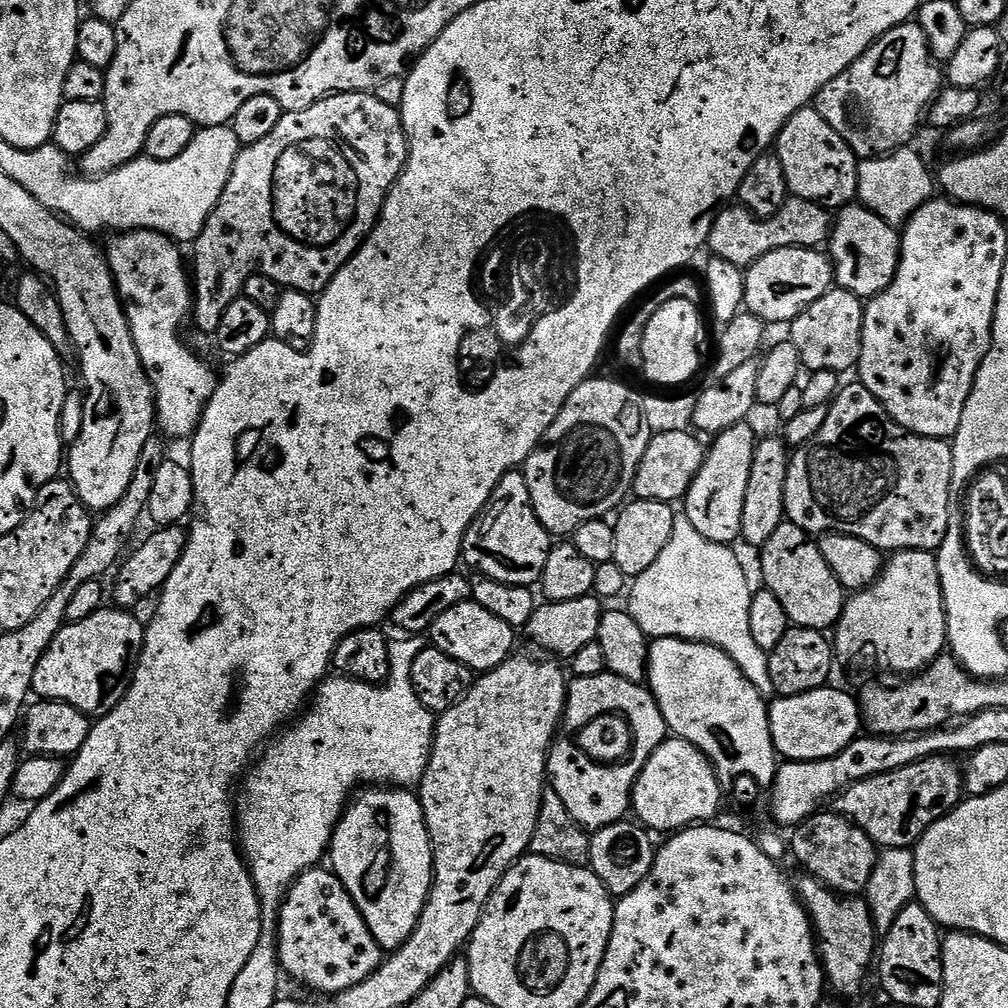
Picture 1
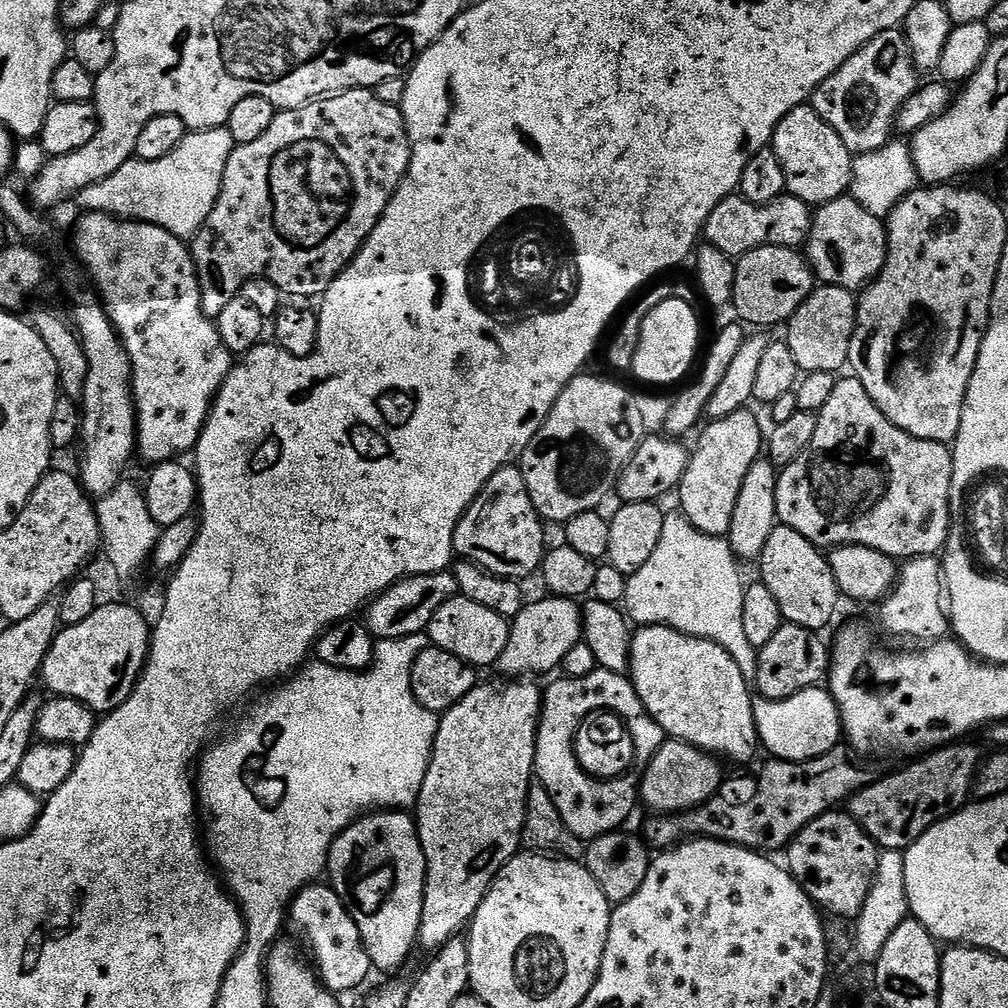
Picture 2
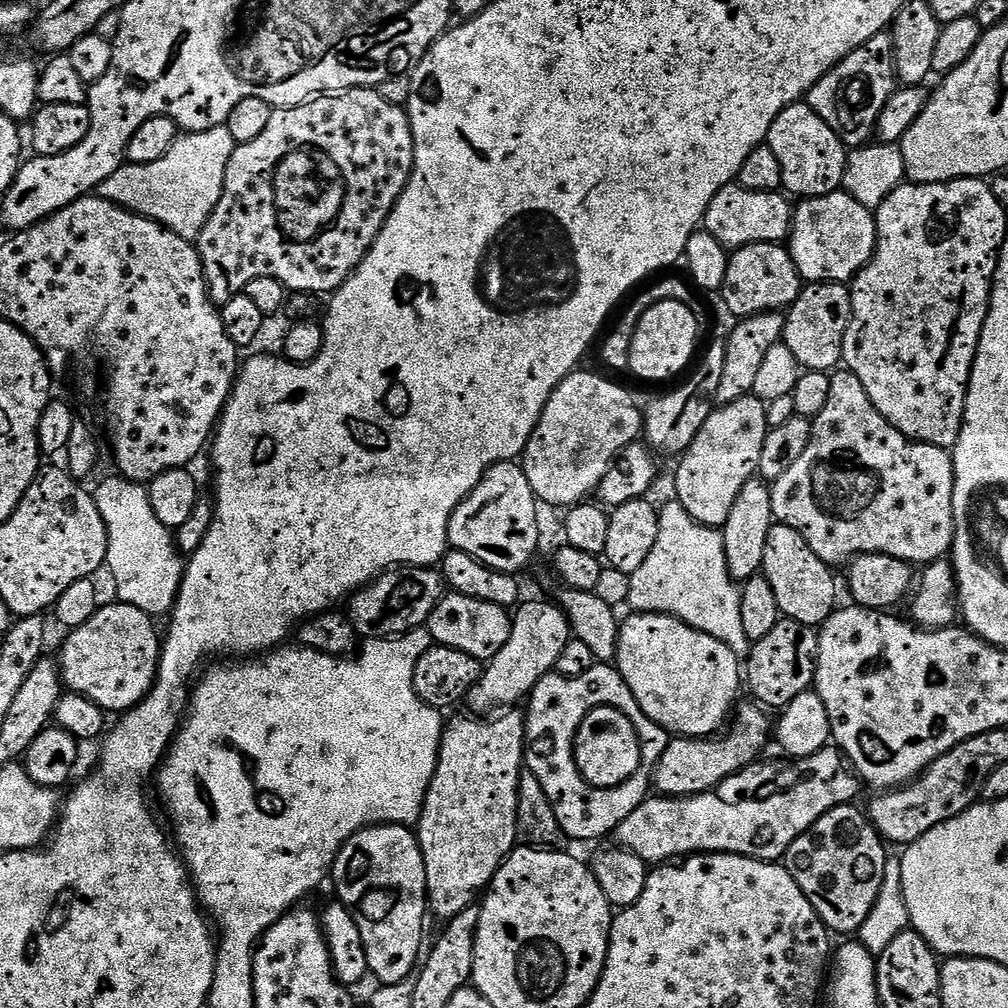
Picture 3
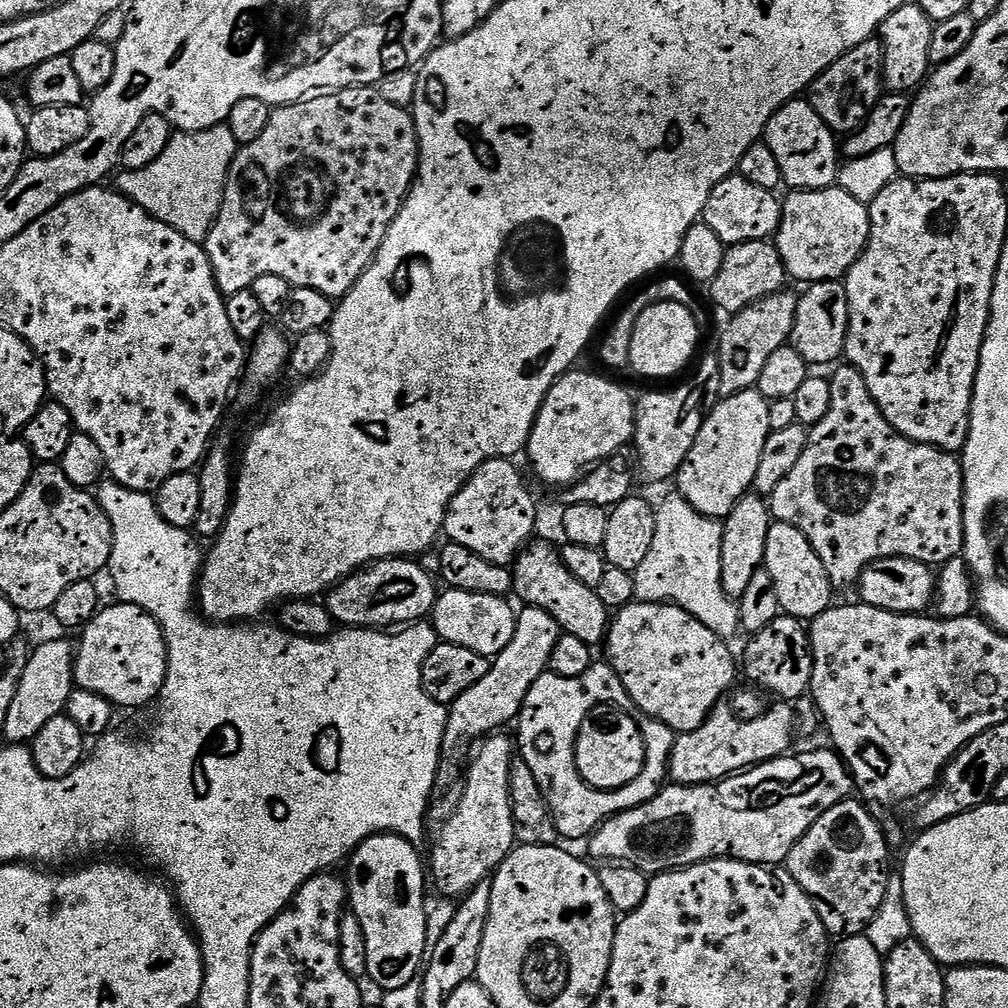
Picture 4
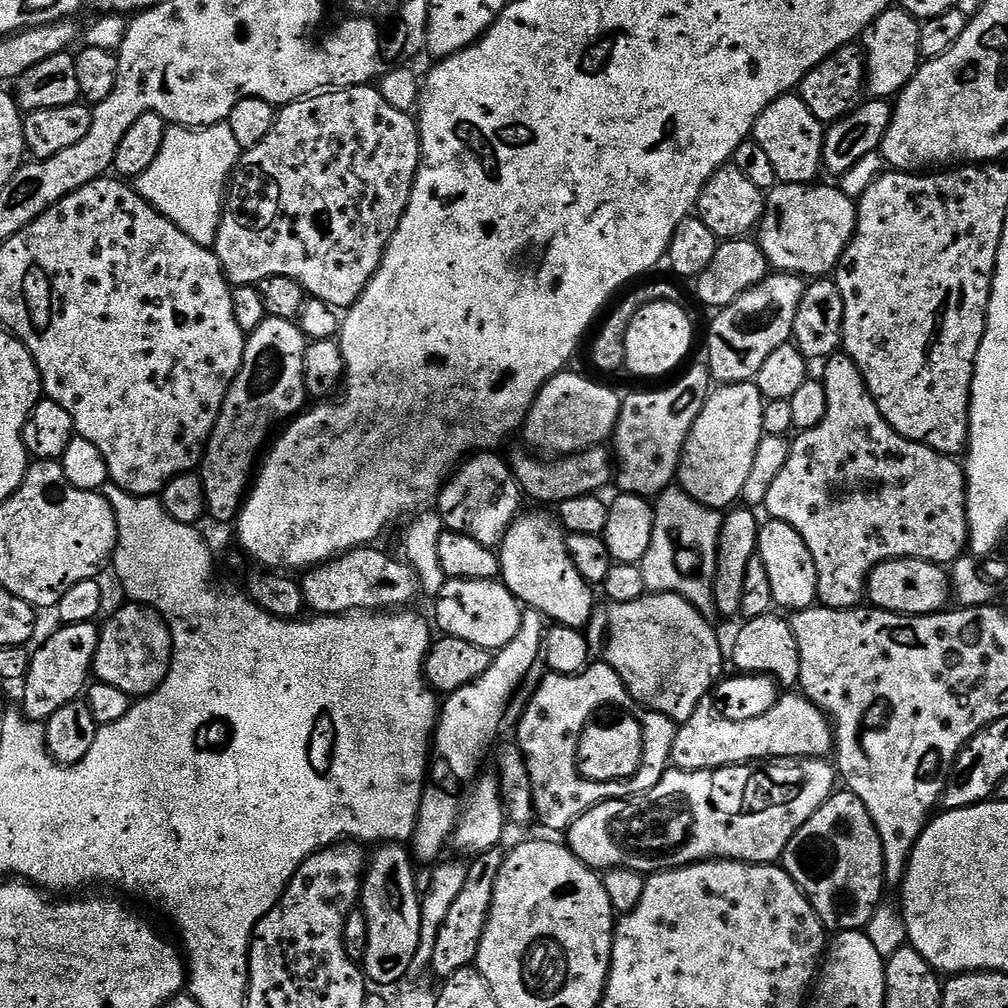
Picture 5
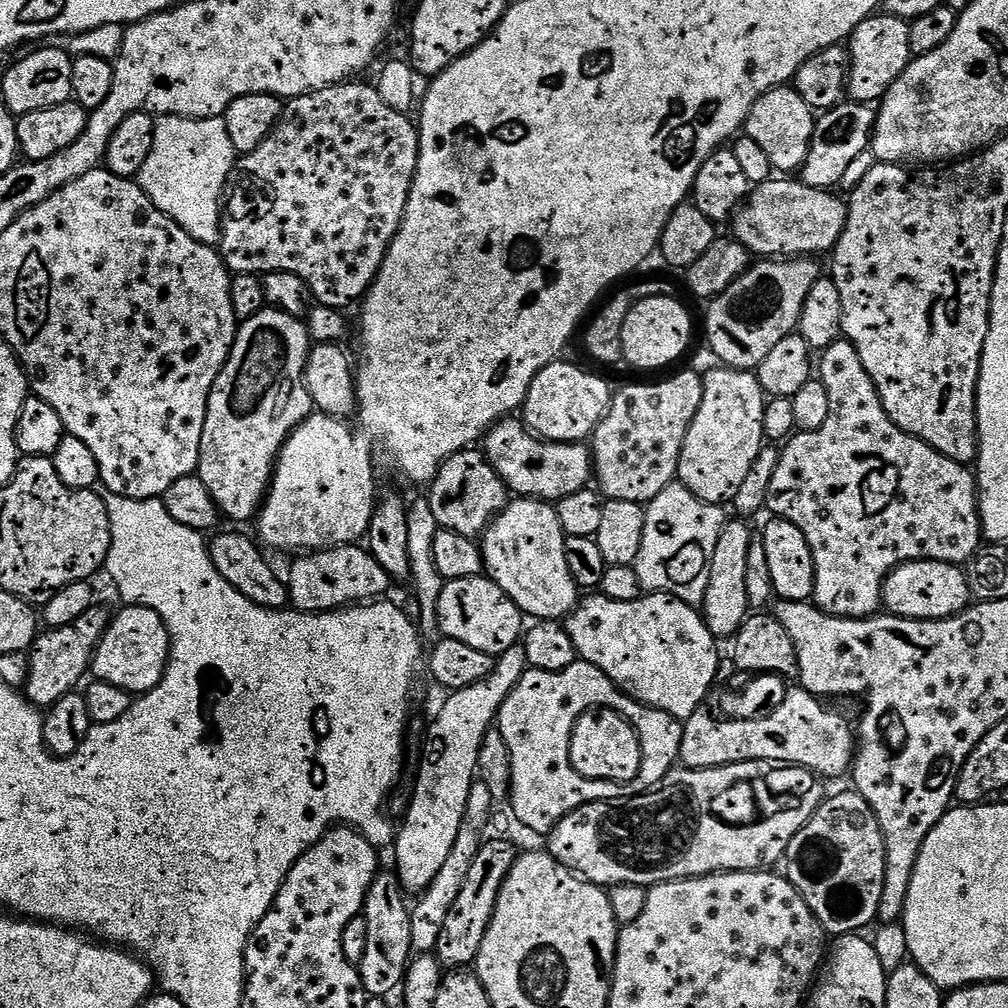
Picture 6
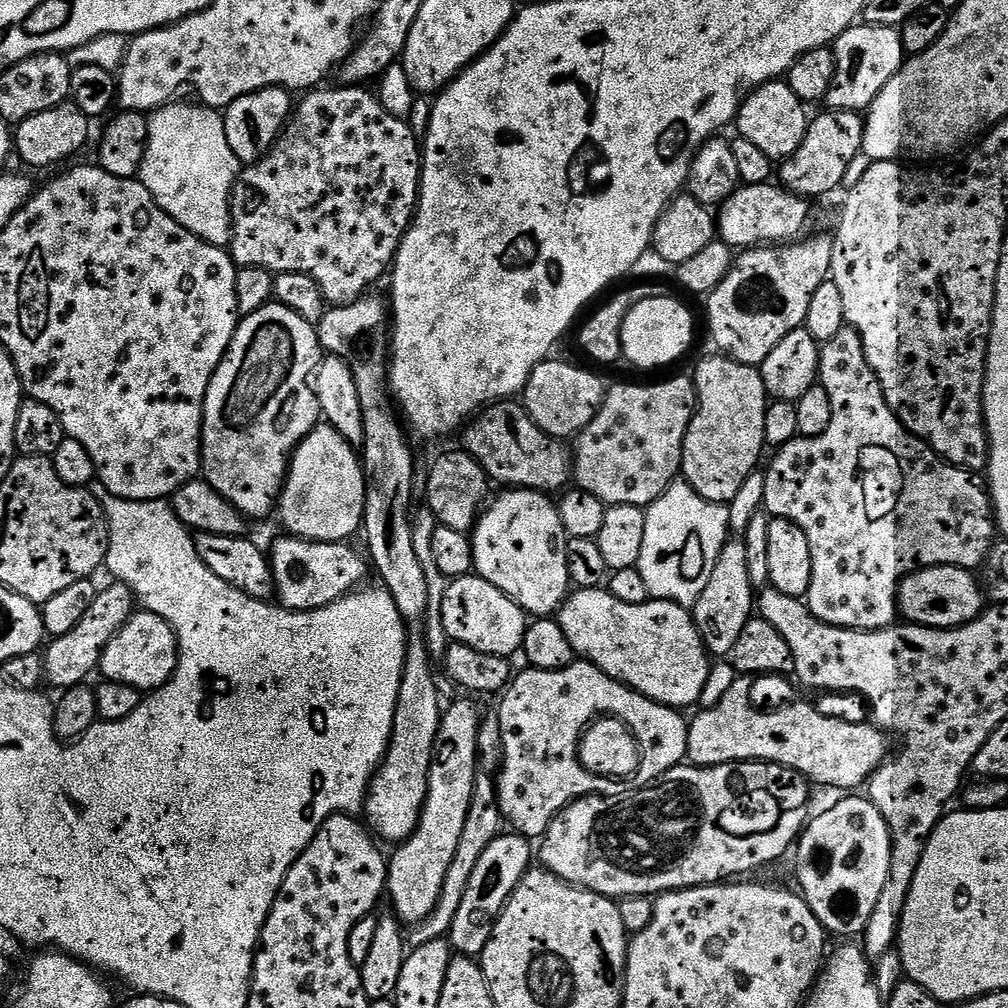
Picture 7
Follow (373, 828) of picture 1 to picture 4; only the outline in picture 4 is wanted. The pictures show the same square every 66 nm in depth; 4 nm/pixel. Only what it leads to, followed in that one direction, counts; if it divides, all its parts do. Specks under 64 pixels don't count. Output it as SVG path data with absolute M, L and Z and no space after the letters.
M384 832L380 836L366 838L347 857L348 890L347 903L351 915L358 918L362 926L362 934L366 934L366 973L385 993L406 986L415 975L421 974L422 963L425 961L426 922L429 909L424 906L424 880L426 884L426 864L420 861L417 845L411 844L406 838L396 836L393 832Z

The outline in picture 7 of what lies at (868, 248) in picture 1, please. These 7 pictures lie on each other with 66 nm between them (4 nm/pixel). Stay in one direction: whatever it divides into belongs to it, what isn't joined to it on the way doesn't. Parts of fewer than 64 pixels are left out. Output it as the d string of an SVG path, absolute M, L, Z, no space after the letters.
M772 182L744 184L719 205L716 214L716 231L719 239L733 250L795 242L809 231L807 230L810 218L808 204L809 201L805 197L796 196Z

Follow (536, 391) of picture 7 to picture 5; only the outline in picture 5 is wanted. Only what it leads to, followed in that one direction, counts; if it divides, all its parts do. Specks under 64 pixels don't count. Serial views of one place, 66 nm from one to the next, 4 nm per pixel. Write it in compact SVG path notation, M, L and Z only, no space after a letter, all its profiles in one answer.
M572 371L559 372L544 383L522 425L522 433L533 444L533 449L541 448L536 450L560 458L603 445L604 439L615 433L616 423L622 418L622 396L614 389Z

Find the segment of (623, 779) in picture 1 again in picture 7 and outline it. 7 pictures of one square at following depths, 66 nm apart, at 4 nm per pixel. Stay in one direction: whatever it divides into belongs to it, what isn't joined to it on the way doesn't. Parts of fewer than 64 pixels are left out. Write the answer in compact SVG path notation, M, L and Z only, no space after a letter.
M574 662L562 670L538 670L525 667L525 672L515 677L503 693L504 701L500 704L498 715L502 722L502 746L504 747L504 763L500 765L498 779L495 781L496 801L500 805L500 814L505 821L513 824L515 831L529 838L543 838L552 825L552 819L563 808L580 800L583 796L627 796L630 786L622 786L622 790L614 788L612 782L596 780L586 776L584 770L576 762L576 738L578 732L590 734L602 722L620 724L626 734L638 734L644 750L644 768L640 780L634 784L634 792L641 788L655 785L671 768L681 767L688 754L689 721L683 720L681 713L665 704L654 702L625 684L619 684L610 678L598 666L587 662Z

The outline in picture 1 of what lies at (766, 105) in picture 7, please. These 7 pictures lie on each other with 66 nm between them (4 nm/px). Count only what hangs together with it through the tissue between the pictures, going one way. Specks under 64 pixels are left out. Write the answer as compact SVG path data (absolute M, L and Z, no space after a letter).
M815 107L798 110L789 118L776 137L774 151L782 162L792 196L822 204L829 210L840 210L857 199L858 158L838 130L834 130L834 126L830 126L830 122L826 122L826 118L822 118Z

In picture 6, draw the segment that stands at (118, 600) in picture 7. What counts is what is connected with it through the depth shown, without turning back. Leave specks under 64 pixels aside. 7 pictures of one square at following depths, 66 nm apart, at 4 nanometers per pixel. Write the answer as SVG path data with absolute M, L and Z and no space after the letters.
M94 606L65 628L48 630L37 639L31 649L32 666L26 695L37 708L47 710L62 699L62 697L75 693L80 684L80 679L90 672L92 657L96 648L100 645L100 640L104 636L110 623L110 612L101 606Z

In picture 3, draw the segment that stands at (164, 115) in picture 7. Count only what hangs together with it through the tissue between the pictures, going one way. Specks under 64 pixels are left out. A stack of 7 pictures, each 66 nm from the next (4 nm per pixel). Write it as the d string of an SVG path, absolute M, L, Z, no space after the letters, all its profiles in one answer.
M227 126L201 132L184 132L177 135L174 146L170 146L170 150L166 150L158 162L125 162L113 176L102 182L98 194L119 208L147 216L183 240L194 242L202 234L210 214L222 198L226 166L236 146Z

